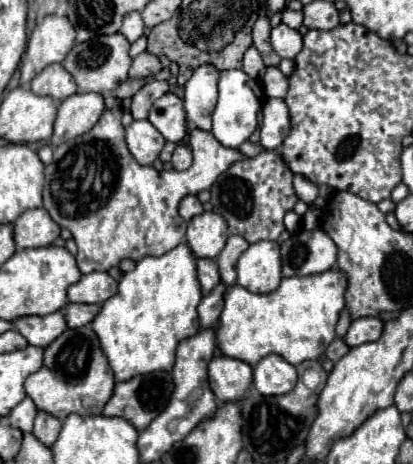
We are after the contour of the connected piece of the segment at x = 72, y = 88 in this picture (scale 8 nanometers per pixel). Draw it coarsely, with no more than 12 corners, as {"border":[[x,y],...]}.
{"border":[[62,63],[32,79],[32,91],[64,101],[78,85]]}

